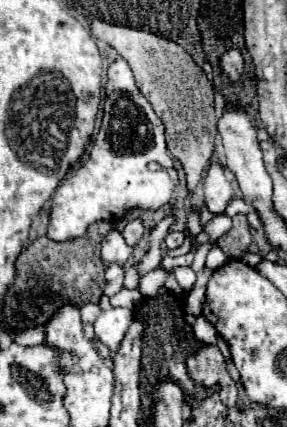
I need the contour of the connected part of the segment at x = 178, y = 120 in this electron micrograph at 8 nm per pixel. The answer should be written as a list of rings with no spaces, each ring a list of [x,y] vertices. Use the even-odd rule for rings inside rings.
[[[92,19],[90,29],[96,39],[112,45],[128,61],[140,93],[148,97],[156,115],[164,121],[168,149],[182,163],[188,179],[188,189],[192,191],[198,185],[202,171],[210,163],[216,141],[214,91],[206,73],[192,61],[192,57],[184,49],[178,49],[178,43],[160,35],[142,29],[124,33],[124,27],[110,25],[100,19]]]

